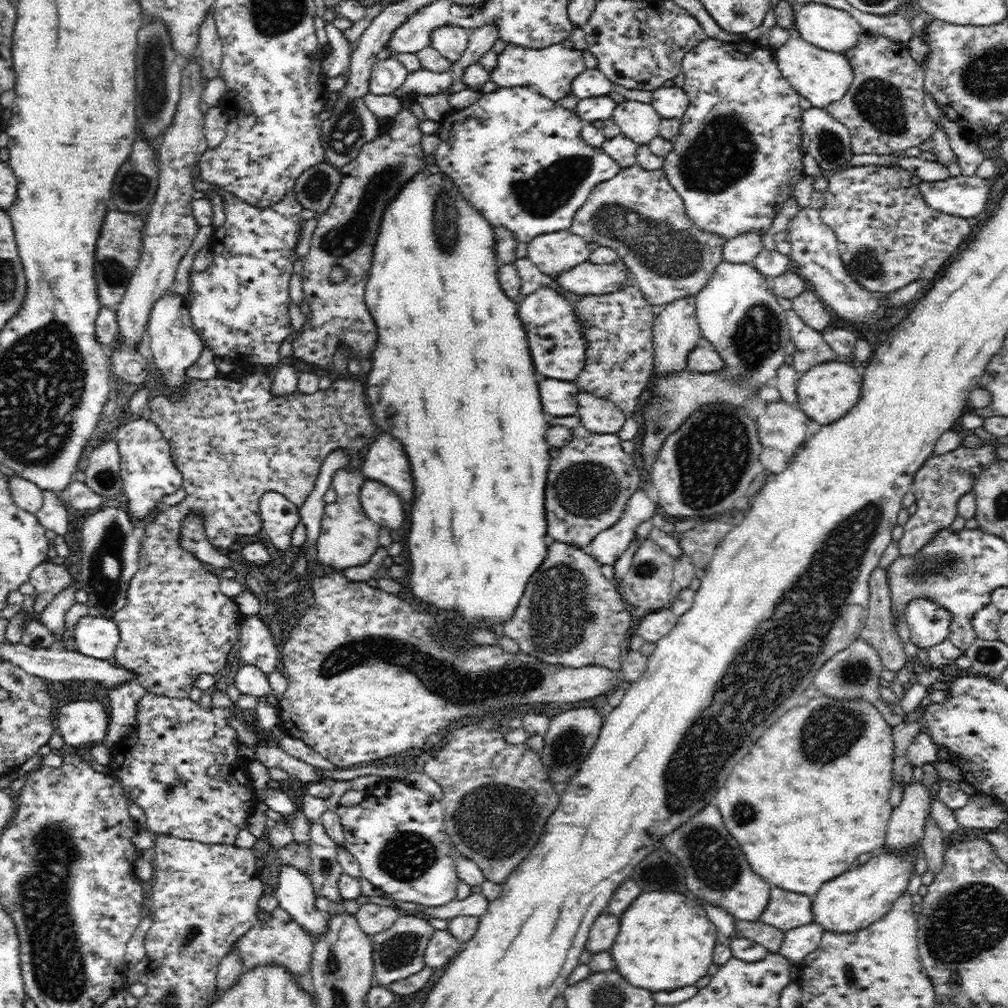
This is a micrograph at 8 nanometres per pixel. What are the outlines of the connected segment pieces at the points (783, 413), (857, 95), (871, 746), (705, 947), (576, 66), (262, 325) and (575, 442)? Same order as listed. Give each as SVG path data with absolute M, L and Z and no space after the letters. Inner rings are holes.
M782 398L775 402L766 403L764 414L759 416L757 423L757 433L762 446L766 448L776 448L786 455L795 455L802 444L807 440L808 417L800 408L782 401Z
M862 33L854 48L843 55L848 59L853 70L853 81L845 98L834 101L824 108L834 119L844 124L851 133L853 154L892 154L900 153L911 146L919 146L934 135L938 125L933 123L924 106L925 91L924 67L910 56L907 43L897 42L873 34L866 36Z
M822 696L822 698L816 698L810 706L798 706L798 708L788 710L784 716L780 716L780 720L776 720L776 724L772 724L762 734L762 738L750 748L748 756L736 764L736 768L732 770L728 780L724 782L724 788L720 788L720 792L716 794L716 806L720 808L720 812L724 816L724 824L730 830L730 834L738 840L738 844L740 846L754 846L754 848L742 848L742 850L746 854L746 860L752 866L751 869L758 876L761 876L772 887L813 897L822 884L840 876L858 864L858 858L861 854L877 852L883 846L887 835L887 824L894 809L888 803L888 794L893 787L893 773L899 766L892 754L894 754L892 727L884 721L873 704L834 700Z
M644 892L620 916L620 932L614 946L610 948L610 954L614 956L620 976L626 978L632 986L646 988L650 992L670 992L685 986L694 986L706 975L712 964L714 944L719 939L716 940L716 928L708 920L706 912L686 896L676 892Z
M570 39L546 48L526 48L510 44L498 55L497 63L489 72L489 80L499 87L510 88L520 85L536 87L542 96L552 101L559 101L571 93L572 81L586 70L583 51L578 50Z
M220 189L226 220L215 230L212 239L214 256L212 263L201 272L190 272L189 287L192 301L186 305L193 330L203 345L217 356L229 356L239 367L250 365L275 365L280 360L280 344L290 338L293 327L288 314L292 302L288 295L288 282L293 274L294 262L298 260L296 247L302 237L301 212L303 206L290 190L279 203L258 208Z
M576 415L548 419L549 426L565 426L572 438L562 448L551 447L545 484L545 519L549 541L565 541L584 548L602 530L620 520L632 493L640 488L640 470L634 458L622 449L617 433L598 434L582 426Z

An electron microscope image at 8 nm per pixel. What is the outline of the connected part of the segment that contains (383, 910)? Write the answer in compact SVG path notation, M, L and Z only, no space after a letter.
M365 903L354 913L360 928L368 935L386 931L402 914L398 909L378 903Z

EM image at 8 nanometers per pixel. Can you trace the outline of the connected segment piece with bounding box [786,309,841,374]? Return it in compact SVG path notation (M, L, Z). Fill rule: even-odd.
M789 309L786 313L791 340L795 344L793 365L799 374L808 372L814 365L841 359L826 343L823 333L806 325L794 309Z

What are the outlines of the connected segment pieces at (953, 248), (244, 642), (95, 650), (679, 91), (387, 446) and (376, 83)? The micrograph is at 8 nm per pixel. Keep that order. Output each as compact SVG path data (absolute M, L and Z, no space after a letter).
M850 166L827 177L828 187L823 192L825 204L819 209L819 215L836 234L840 258L848 274L873 294L887 295L910 282L932 279L975 231L965 218L930 207L912 177L904 168L886 166Z
M248 616L239 627L240 660L246 665L254 665L266 676L280 665L281 652L274 644L270 626L260 616Z
M84 616L74 630L77 651L92 659L111 660L120 643L120 631L114 618Z
M658 87L652 91L651 106L662 119L680 119L689 106L683 87Z
M390 433L375 437L362 464L363 475L389 486L400 498L414 498L414 480L404 445Z
M394 55L383 60L378 60L371 68L369 78L370 93L376 96L396 95L406 77L408 71Z

